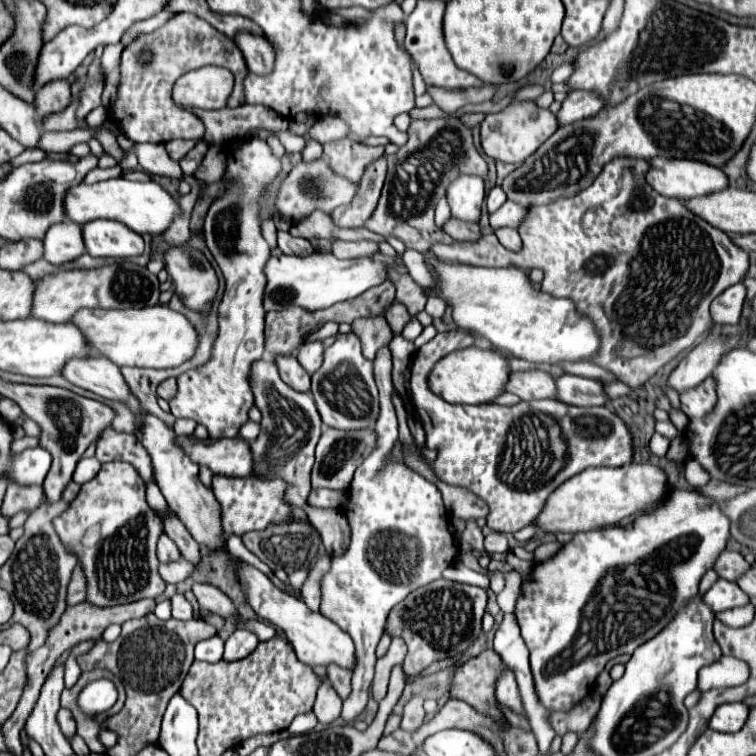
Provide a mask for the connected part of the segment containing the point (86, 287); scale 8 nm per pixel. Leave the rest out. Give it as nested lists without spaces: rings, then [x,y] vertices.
[[[119,261],[101,269],[73,269],[41,279],[35,289],[35,303],[31,315],[49,323],[69,323],[79,309],[143,309],[161,305],[159,295],[161,291],[157,275],[149,273],[149,269],[143,265]]]

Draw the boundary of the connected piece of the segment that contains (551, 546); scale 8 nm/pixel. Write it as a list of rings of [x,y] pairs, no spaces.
[[[555,541],[555,543],[543,543],[543,545],[539,545],[535,551],[533,551],[533,557],[535,557],[535,563],[541,563],[541,561],[547,561],[547,559],[551,559],[557,551],[559,551],[559,543]]]

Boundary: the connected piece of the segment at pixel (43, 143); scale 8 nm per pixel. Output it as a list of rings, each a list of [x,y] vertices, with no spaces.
[[[63,131],[63,133],[47,133],[39,137],[39,147],[47,153],[67,153],[75,143],[89,141],[91,131]]]

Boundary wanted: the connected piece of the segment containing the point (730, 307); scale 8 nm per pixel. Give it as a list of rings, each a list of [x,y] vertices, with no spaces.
[[[737,283],[727,287],[713,303],[711,303],[711,317],[715,323],[737,325],[741,321],[741,309],[745,301],[745,285]]]

